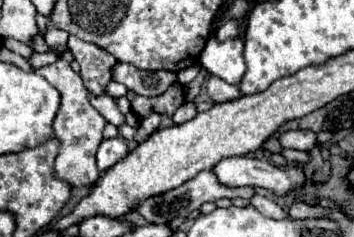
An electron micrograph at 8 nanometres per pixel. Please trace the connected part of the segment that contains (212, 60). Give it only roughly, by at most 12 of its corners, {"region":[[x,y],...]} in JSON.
{"region":[[212,34],[200,54],[210,74],[238,86],[246,72],[240,38]]}

